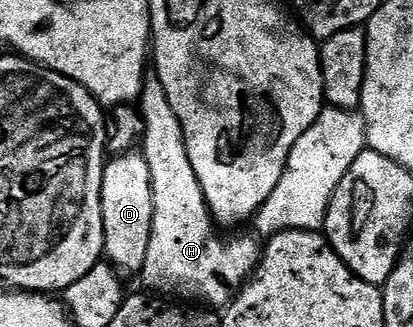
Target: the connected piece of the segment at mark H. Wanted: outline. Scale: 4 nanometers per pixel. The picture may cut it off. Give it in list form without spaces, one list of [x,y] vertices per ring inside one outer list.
[[[144,74],[143,88],[137,100],[137,112],[143,121],[141,154],[149,165],[153,185],[153,233],[149,241],[149,253],[145,253],[145,265],[141,272],[143,283],[147,287],[152,287],[147,289],[159,297],[170,297],[172,300],[186,301],[191,305],[202,305],[207,309],[226,308],[236,292],[259,266],[260,240],[250,239],[247,235],[235,235],[232,239],[222,239],[221,236],[215,235],[217,224],[211,218],[211,210],[207,207],[203,190],[197,181],[197,173],[193,173],[193,165],[185,149],[181,121],[177,121],[177,113],[173,113],[173,105],[169,105],[165,85],[161,85],[158,75]]]

